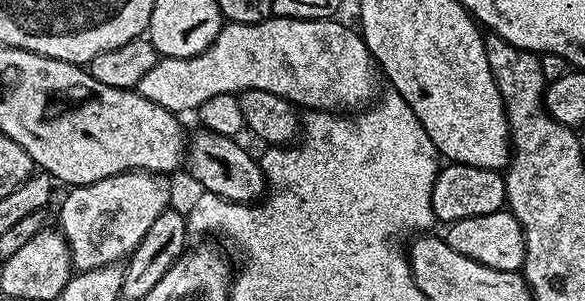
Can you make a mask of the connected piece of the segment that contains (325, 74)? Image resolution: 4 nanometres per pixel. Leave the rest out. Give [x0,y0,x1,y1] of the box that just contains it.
[135,16,379,116]

